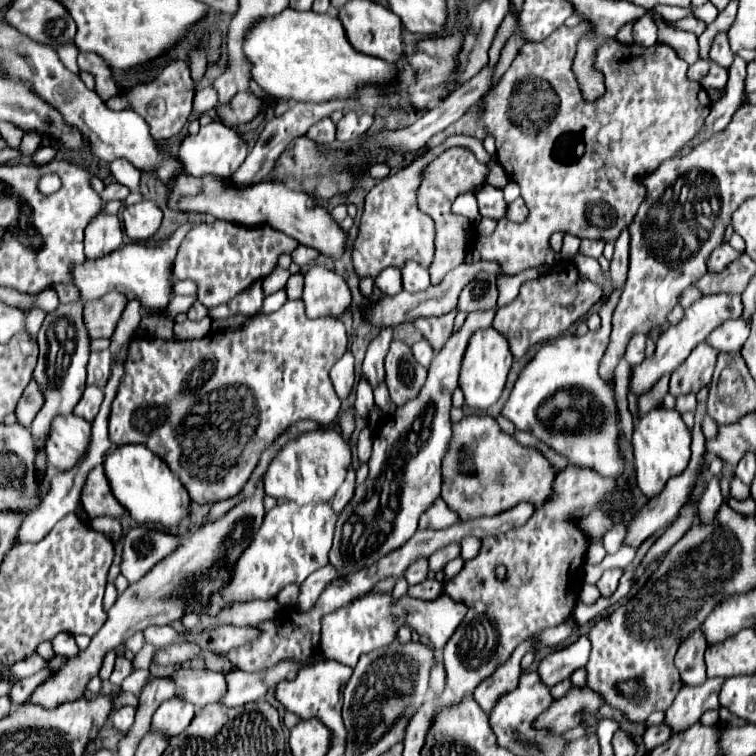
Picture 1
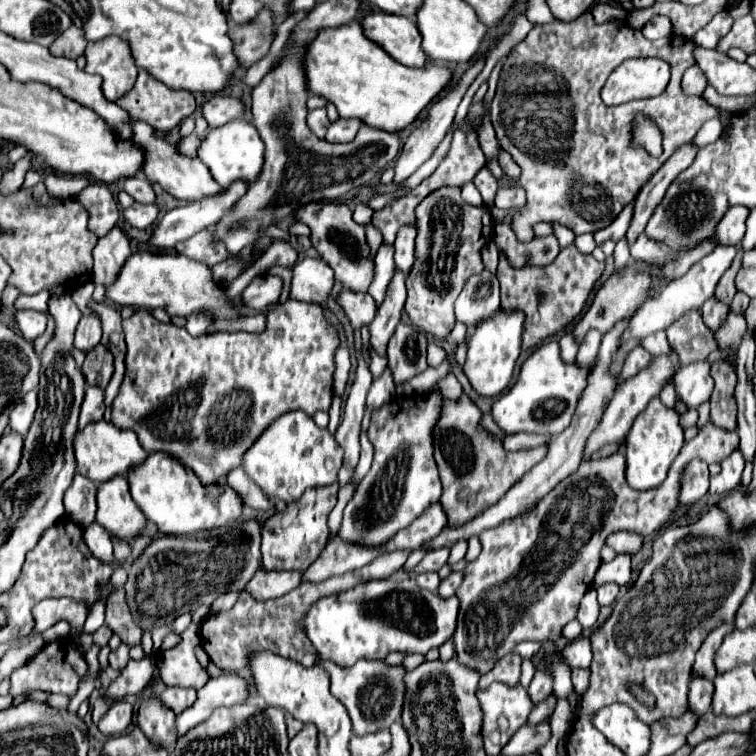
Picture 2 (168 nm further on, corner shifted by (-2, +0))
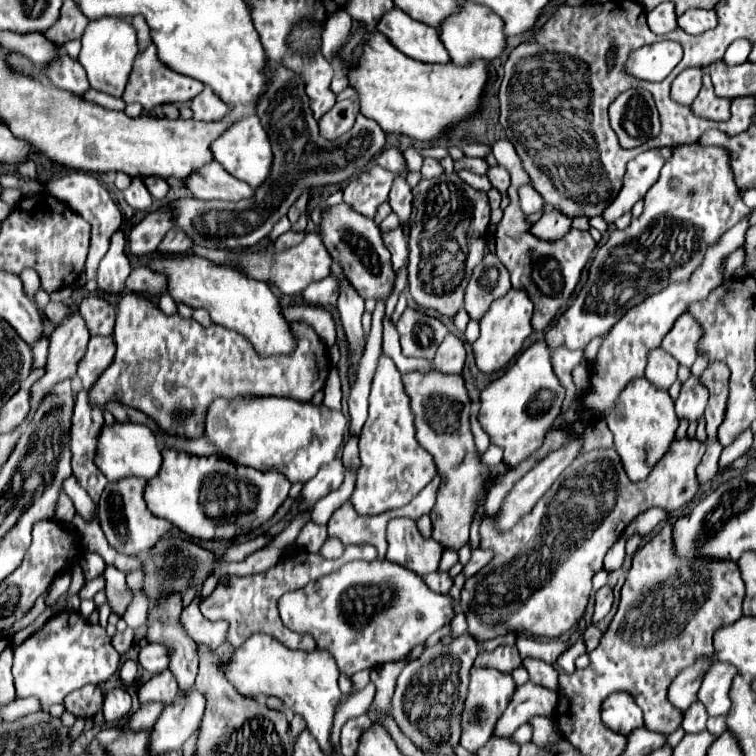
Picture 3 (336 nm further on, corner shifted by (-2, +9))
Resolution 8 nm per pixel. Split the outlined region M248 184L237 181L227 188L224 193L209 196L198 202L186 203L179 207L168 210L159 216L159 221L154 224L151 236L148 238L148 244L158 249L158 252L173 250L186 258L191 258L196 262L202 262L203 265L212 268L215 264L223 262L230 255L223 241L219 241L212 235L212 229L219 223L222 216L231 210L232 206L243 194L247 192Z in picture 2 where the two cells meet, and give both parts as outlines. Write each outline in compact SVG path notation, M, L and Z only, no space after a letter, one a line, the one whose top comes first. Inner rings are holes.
M237 181L222 194L209 196L209 198L204 198L204 200L199 200L198 202L186 203L186 205L181 205L161 214L159 221L154 224L155 230L153 230L151 236L149 236L148 244L157 248L158 252L174 250L178 242L183 242L205 229L213 229L215 224L219 223L222 216L226 214L228 210L231 210L235 202L243 197L243 194L246 194L247 187L248 184L246 184L246 182Z
M205 229L183 242L178 242L173 251L196 262L202 262L209 268L225 261L230 255L223 241L212 235L212 229Z

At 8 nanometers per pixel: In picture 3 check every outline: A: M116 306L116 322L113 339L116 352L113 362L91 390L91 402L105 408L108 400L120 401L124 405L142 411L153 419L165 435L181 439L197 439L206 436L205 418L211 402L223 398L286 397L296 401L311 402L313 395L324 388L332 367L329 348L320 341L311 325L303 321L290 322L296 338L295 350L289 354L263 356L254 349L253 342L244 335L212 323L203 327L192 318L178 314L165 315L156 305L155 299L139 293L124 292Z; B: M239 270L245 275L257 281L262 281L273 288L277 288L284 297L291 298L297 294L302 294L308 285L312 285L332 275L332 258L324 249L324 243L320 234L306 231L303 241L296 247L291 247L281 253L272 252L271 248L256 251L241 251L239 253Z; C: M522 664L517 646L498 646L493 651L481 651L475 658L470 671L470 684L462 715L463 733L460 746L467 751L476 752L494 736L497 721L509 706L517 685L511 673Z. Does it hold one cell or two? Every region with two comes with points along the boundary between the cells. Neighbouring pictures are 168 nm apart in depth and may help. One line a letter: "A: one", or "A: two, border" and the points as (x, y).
A: one
B: one
C: two, border (474, 666), (492, 667), (509, 674)

